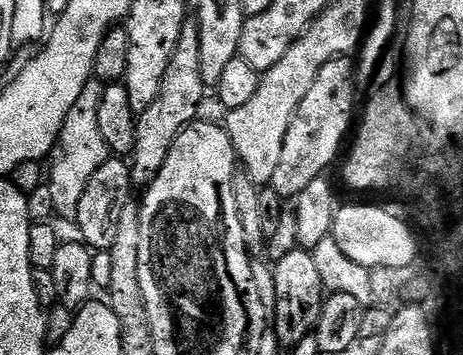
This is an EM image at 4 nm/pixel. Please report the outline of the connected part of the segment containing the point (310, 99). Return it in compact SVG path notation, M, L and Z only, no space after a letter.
M343 57L328 61L320 73L316 73L316 81L312 81L312 89L308 89L304 101L296 109L292 117L292 125L288 125L288 133L284 137L284 150L280 156L280 165L272 176L269 186L280 193L283 200L293 200L312 181L323 178L326 170L334 163L346 134L351 134L350 118L355 118L354 97L356 90L354 86L354 75L356 63L353 58Z

